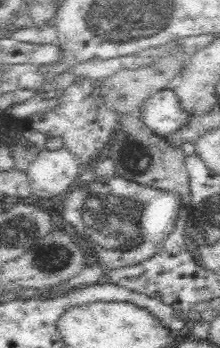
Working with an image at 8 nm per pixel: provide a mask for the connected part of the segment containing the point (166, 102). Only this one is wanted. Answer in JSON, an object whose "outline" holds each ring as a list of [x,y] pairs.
{"outline":[[[165,89],[144,100],[140,118],[155,135],[163,137],[185,126],[191,114],[180,107],[173,90]]]}

